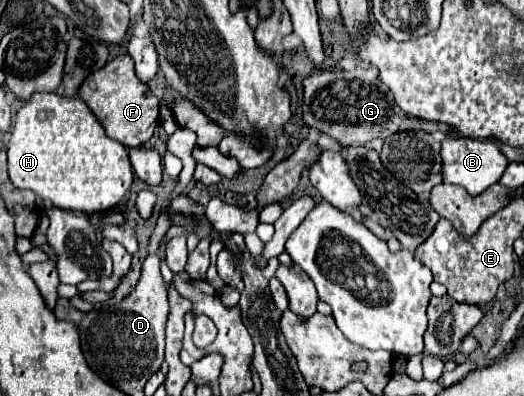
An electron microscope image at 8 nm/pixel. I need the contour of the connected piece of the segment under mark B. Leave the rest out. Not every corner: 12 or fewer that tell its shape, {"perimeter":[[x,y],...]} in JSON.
{"perimeter":[[442,141],[444,183],[480,195],[508,159],[490,141]]}

